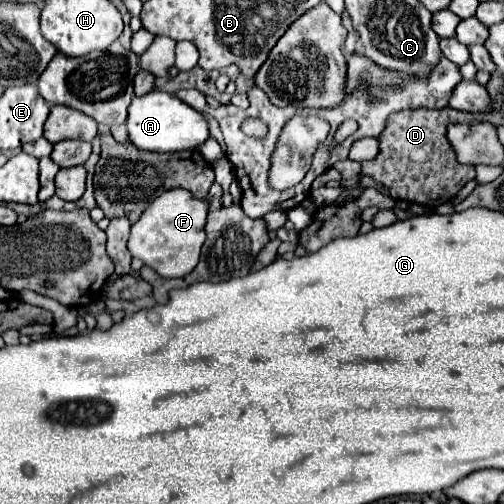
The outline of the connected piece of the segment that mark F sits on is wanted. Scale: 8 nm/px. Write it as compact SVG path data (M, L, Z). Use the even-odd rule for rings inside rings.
M216 182L213 183L205 199L195 199L185 189L171 189L161 193L161 197L157 197L149 205L149 209L145 209L145 213L139 217L139 221L131 227L127 243L129 253L141 259L151 269L155 269L161 277L183 277L191 273L191 269L199 263L201 245L205 241L205 221L209 205L215 197L221 197L222 194L222 189Z

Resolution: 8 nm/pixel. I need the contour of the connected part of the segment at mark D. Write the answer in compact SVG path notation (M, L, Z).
M405 109L391 113L379 139L379 155L361 163L361 175L373 177L377 183L389 189L389 195L399 201L419 203L429 209L437 209L441 203L429 203L443 197L443 203L451 201L467 181L475 179L475 167L457 163L445 131L449 123L477 121L475 113L447 109Z

